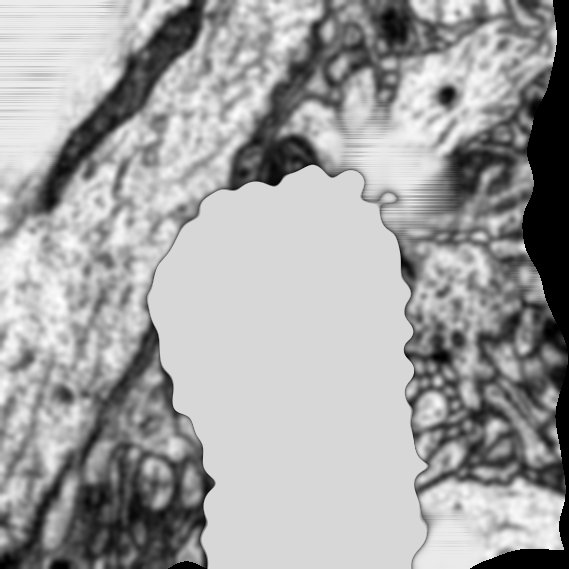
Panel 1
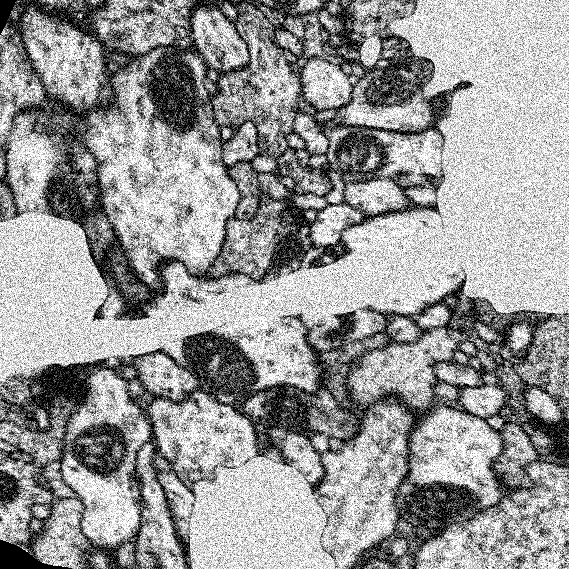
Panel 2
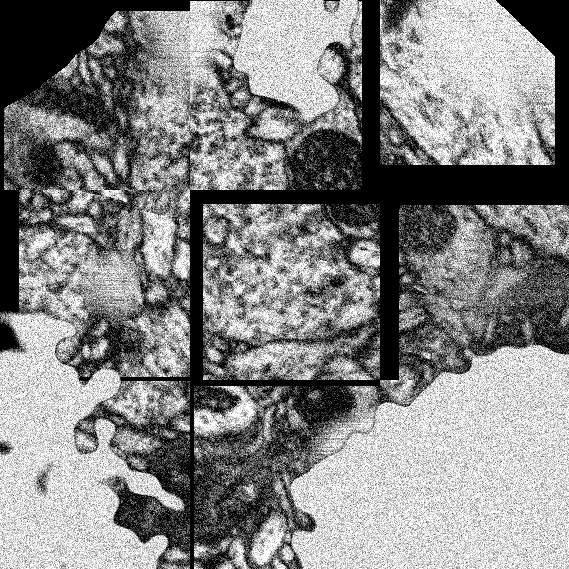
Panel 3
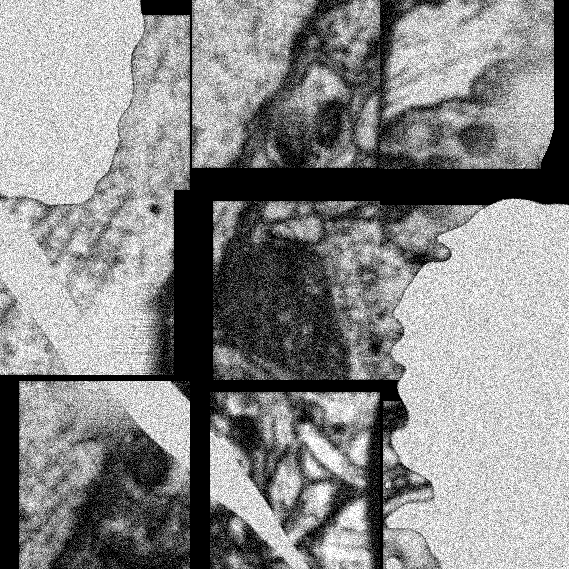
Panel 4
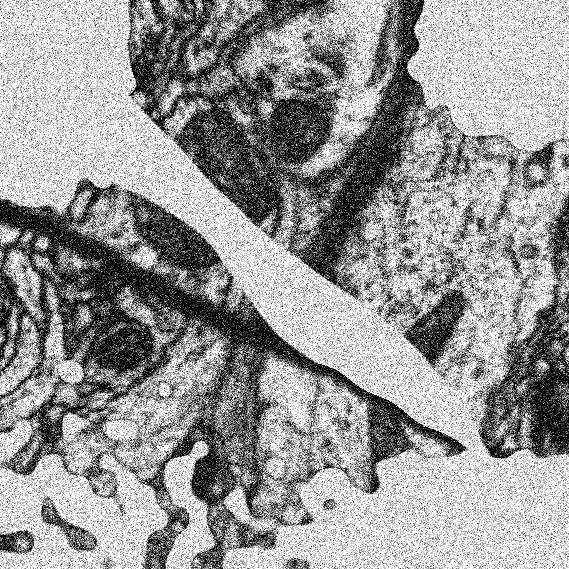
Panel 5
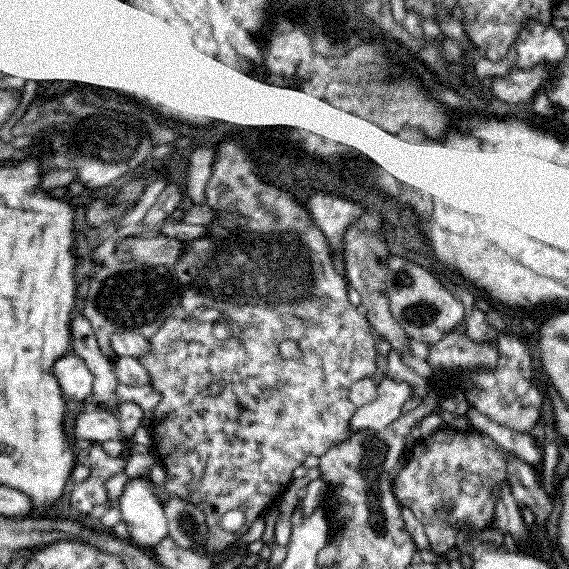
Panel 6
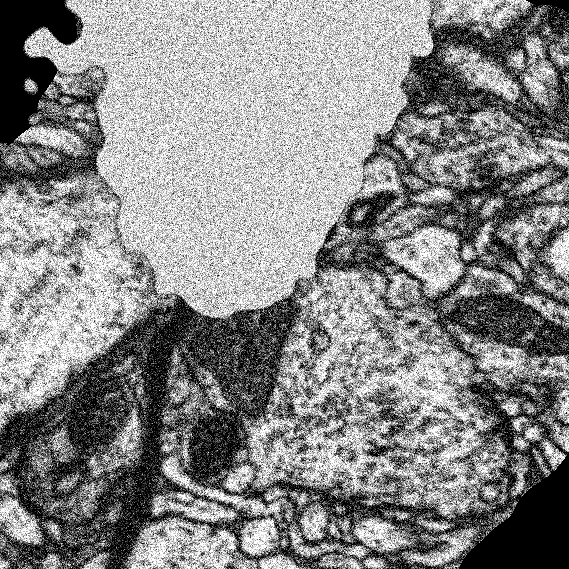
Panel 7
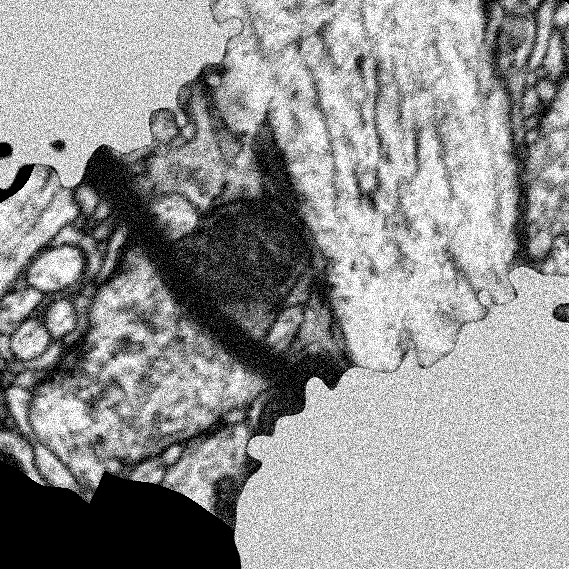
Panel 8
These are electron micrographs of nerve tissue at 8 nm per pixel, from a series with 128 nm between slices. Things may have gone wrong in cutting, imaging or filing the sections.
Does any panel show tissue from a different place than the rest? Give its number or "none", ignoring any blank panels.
2

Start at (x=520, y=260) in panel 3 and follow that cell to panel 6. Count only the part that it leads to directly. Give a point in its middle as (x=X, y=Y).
(x=62, y=178)

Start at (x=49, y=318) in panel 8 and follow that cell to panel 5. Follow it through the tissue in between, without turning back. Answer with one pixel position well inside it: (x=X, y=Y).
(x=27, y=283)

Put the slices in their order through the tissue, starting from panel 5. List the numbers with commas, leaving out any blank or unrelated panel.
5, 1, 8, 4, 7, 6, 3

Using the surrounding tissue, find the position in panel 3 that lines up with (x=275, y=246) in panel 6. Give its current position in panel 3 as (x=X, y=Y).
(x=352, y=310)

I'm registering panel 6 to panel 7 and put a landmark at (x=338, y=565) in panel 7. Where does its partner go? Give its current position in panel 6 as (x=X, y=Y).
(x=94, y=470)

